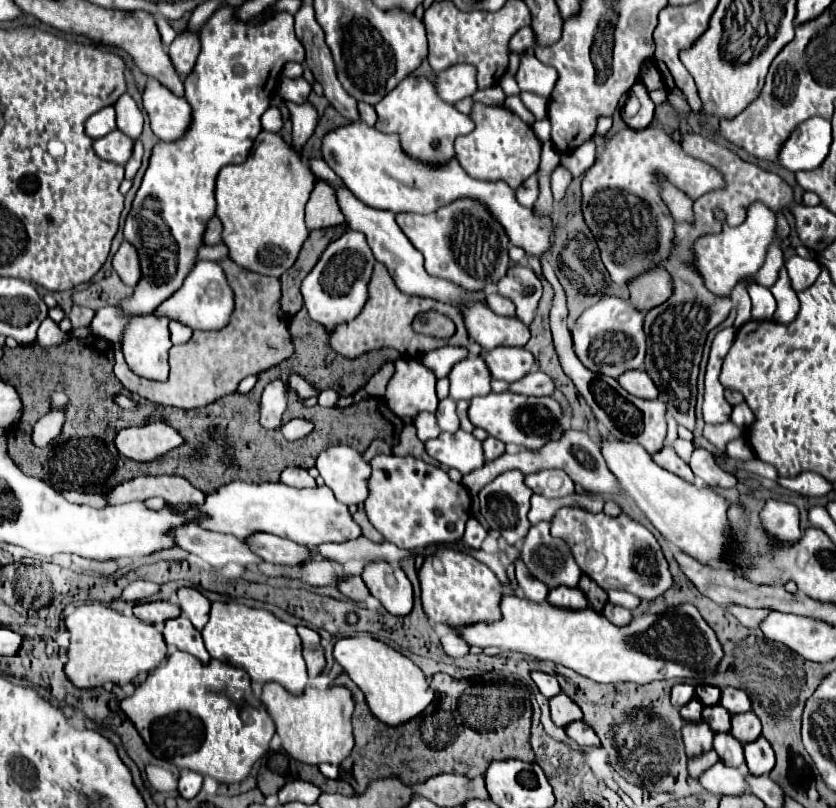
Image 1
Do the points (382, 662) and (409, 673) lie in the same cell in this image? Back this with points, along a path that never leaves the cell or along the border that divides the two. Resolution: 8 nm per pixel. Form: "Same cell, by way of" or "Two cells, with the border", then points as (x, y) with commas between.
Same cell, by way of (395, 671)

